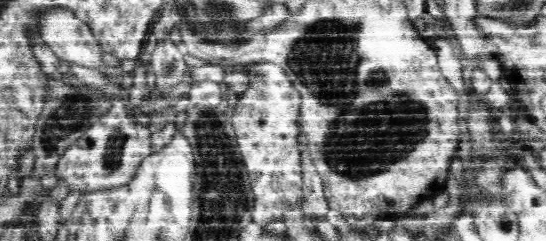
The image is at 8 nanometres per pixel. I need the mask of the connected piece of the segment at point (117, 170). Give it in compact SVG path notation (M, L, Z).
M133 72L122 73L118 91L111 96L112 111L110 111L110 115L102 117L98 123L89 125L88 131L61 155L56 165L58 175L68 179L71 191L79 189L83 194L88 191L96 191L95 189L118 187L126 183L132 177L138 164L152 153L150 151L150 145L152 145L150 130L142 125L134 125L130 121L132 116L128 115L124 109L124 95L132 87L133 79Z

